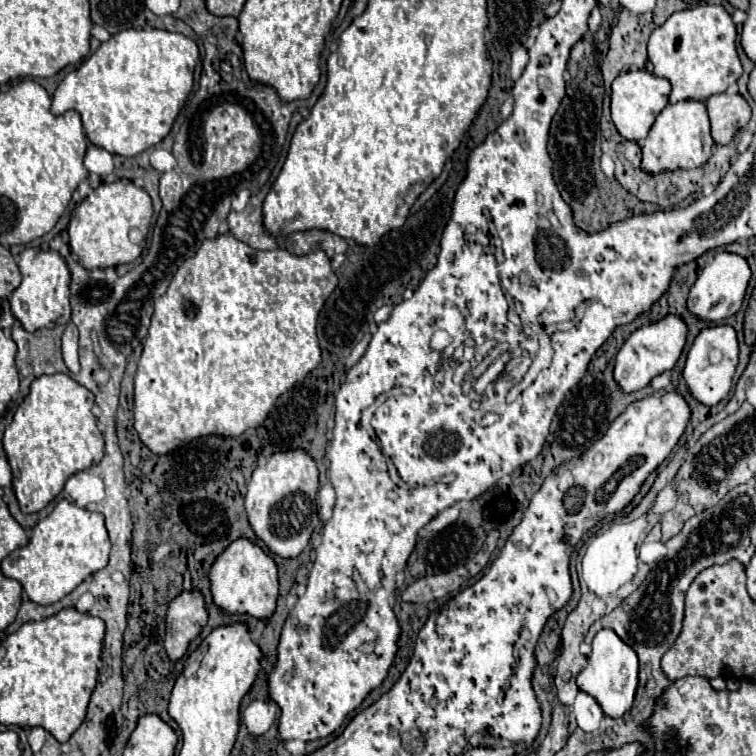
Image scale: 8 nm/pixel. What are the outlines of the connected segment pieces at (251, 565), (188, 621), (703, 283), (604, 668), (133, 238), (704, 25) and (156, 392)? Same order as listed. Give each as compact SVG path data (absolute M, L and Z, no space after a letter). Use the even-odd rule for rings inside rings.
M246 538L232 542L212 564L210 570L210 590L214 604L228 614L250 614L262 622L268 622L276 608L278 598L278 570L270 556L262 552L256 544Z
M182 592L170 602L164 640L170 662L178 662L186 654L190 642L202 632L206 622L208 614L200 592Z
M718 252L710 264L704 266L702 274L696 278L690 296L688 296L688 312L700 320L708 322L720 322L728 316L734 316L744 300L748 282L750 282L750 266L748 262L738 254Z
M600 630L592 640L592 654L588 656L588 666L578 674L578 688L600 704L602 712L610 718L620 718L630 710L634 692L638 686L638 656L624 644L612 630Z
M124 180L100 184L88 198L84 198L76 206L72 214L72 220L68 224L70 250L88 270L134 262L142 254L144 238L150 228L150 218L152 200L144 188L138 188L132 182Z
M700 4L694 8L686 8L680 12L674 12L662 26L658 26L648 40L648 58L652 64L652 72L656 76L666 76L672 84L670 102L682 102L682 100L708 100L712 94L726 92L730 84L734 84L742 76L742 64L736 52L736 26L732 22L732 16L726 12L724 6L714 4Z
M228 232L204 240L198 248L198 252L188 258L178 272L174 274L168 290L156 300L154 314L152 314L152 326L148 330L148 338L144 342L142 358L138 362L136 378L134 378L134 428L140 434L140 440L154 452L154 454L170 454L176 450L182 442L190 442L194 438L206 436L206 434L222 434L222 436L240 436L248 428L258 428L272 406L276 404L278 396L288 392L296 382L302 382L318 364L320 364L320 344L316 336L316 320L318 312L322 310L328 294L336 288L338 278L332 272L330 258L326 256L324 250L312 250L310 254L296 256L286 248L276 248L276 250L254 250L248 244L242 244L238 238L234 238Z

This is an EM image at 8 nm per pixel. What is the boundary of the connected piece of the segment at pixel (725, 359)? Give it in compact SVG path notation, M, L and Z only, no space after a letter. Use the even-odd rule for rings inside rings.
M724 324L708 326L696 336L696 340L686 356L682 378L684 378L684 384L688 386L688 392L692 394L692 398L698 400L700 404L712 408L728 396L728 392L732 388L732 378L734 378L736 366L738 366L738 340L736 340L734 328L724 326Z

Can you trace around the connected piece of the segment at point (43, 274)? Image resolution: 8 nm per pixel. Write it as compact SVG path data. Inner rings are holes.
M26 248L18 256L22 284L12 292L12 314L22 322L24 330L36 332L40 328L66 326L70 322L70 270L56 250Z

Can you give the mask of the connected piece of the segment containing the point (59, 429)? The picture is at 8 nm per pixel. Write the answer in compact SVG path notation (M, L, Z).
M68 374L40 376L32 382L30 394L4 432L4 450L12 466L12 484L22 512L46 508L74 472L88 470L104 458L104 436L96 426L92 406L94 394Z

